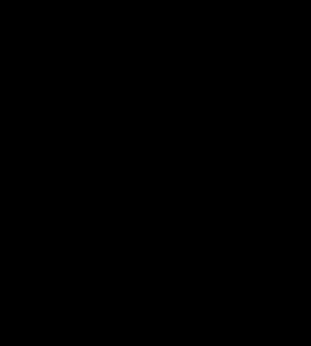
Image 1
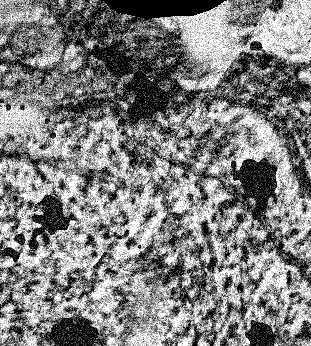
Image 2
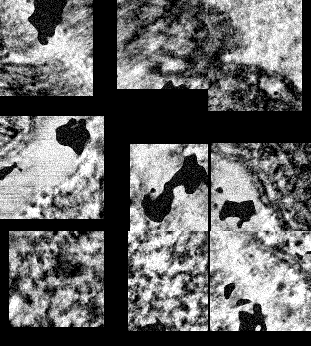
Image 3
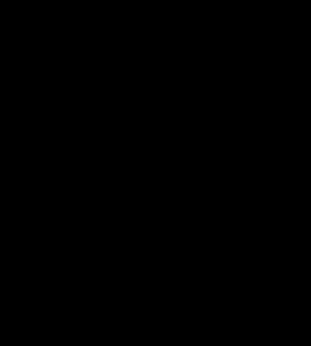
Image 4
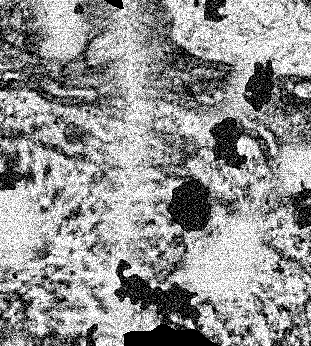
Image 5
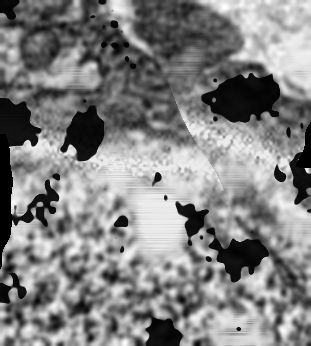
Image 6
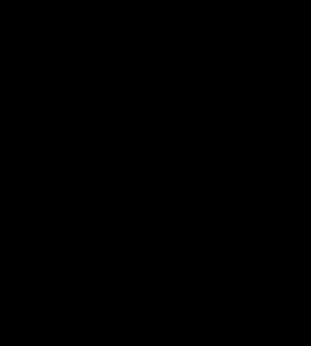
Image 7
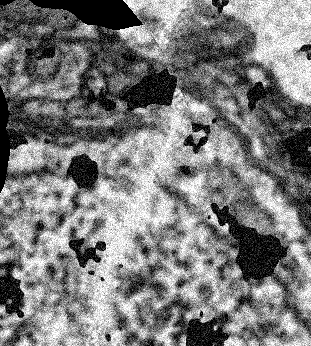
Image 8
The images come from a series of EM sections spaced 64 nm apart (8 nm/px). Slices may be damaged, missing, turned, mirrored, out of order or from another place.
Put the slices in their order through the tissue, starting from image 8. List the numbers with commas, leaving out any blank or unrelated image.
8, 6, 3, 2, 5

